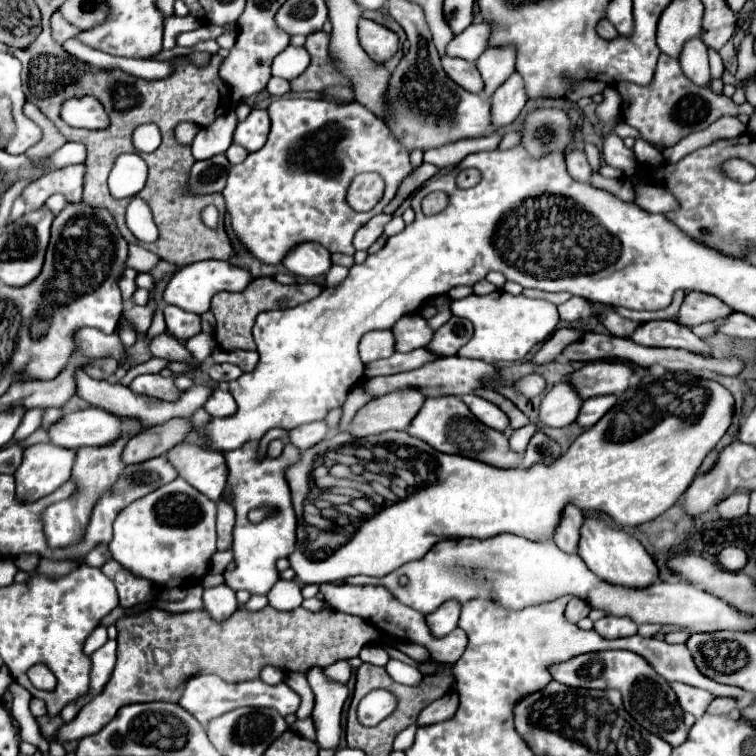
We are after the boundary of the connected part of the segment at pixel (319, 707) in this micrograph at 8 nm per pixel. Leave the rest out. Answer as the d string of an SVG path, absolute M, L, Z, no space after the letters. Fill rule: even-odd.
M312 668L308 672L308 682L316 694L316 706L312 712L316 744L318 748L338 748L342 734L342 706L348 698L348 688L328 682L322 674L322 668Z

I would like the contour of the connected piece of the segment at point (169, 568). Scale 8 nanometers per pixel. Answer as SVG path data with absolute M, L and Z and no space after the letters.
M176 478L170 484L154 490L152 494L134 500L118 514L118 518L114 520L114 538L110 542L110 552L112 558L126 570L150 580L154 586L194 586L206 576L210 556L216 552L216 504L204 494L196 492L182 478Z

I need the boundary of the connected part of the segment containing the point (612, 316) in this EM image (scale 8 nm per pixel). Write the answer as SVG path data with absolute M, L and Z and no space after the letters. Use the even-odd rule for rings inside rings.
M606 310L602 316L604 316L604 318L602 318L602 324L606 326L606 330L608 330L612 336L630 338L632 332L640 326L640 324L636 324L636 322L630 322L630 320L618 316L618 314L612 312L612 310Z

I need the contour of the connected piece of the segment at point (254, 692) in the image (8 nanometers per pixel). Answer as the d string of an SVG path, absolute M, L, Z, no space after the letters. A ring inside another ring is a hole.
M194 676L186 682L186 690L180 698L180 706L186 708L202 726L208 726L208 722L212 718L218 718L220 714L226 714L240 706L252 706L252 708L268 706L268 708L274 708L276 712L280 712L282 716L288 716L298 710L300 696L296 692L292 692L284 682L280 682L276 686L268 686L266 682L256 678L256 680L248 680L248 682L228 684L218 676Z

